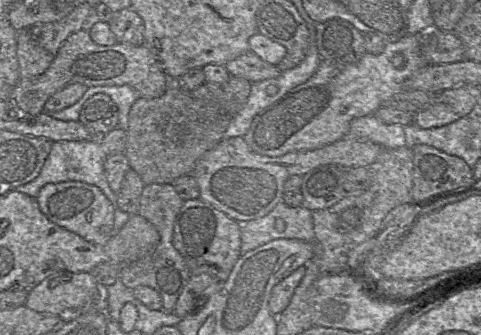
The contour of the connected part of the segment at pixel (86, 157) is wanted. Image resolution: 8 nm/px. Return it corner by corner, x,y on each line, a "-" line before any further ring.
98,140
93,141
54,141
39,175
32,181
18,186
16,189
21,193
36,198
43,186
48,183
64,181
81,181
98,187
117,206
118,193
114,192
106,178
104,163
107,155
102,150

